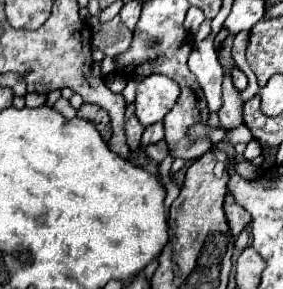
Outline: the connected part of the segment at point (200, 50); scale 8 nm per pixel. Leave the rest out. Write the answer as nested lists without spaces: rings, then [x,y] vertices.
[[[209,34],[205,40],[197,42],[189,56],[189,70],[195,74],[201,90],[205,92],[211,112],[219,110],[221,104],[221,78],[223,70],[215,54],[215,36]]]

